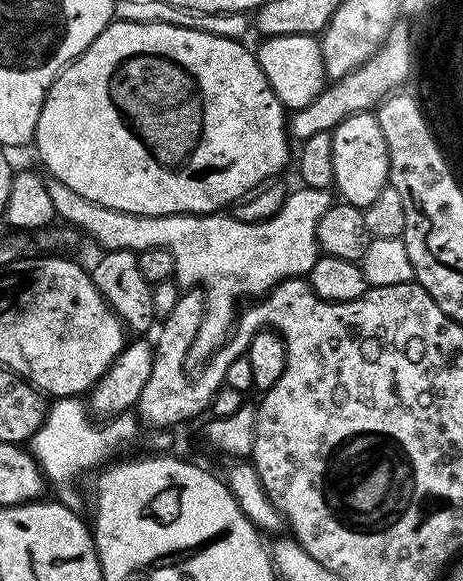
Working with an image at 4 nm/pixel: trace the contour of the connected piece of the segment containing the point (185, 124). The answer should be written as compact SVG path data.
M122 21L108 23L104 31L60 71L47 90L33 140L33 147L39 150L40 161L47 166L46 174L63 182L73 192L85 197L86 201L134 215L214 215L238 203L264 183L274 180L278 176L275 174L286 165L287 158L293 155L289 142L289 115L277 93L273 93L256 52L252 48L250 51L245 44L237 39L199 31L195 27Z

